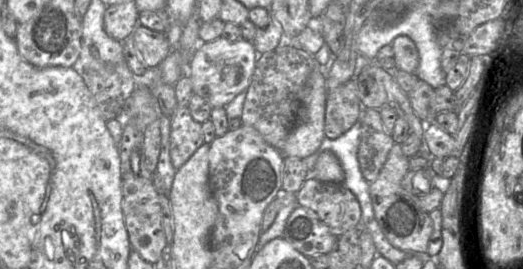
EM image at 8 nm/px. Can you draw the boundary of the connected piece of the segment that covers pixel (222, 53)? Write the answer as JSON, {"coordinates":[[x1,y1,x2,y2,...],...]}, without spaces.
{"coordinates":[[219,37,210,42,199,41,186,75,192,82,193,93,205,98,214,107,225,107,251,83,257,61,257,51,252,42,243,38,229,41]]}

